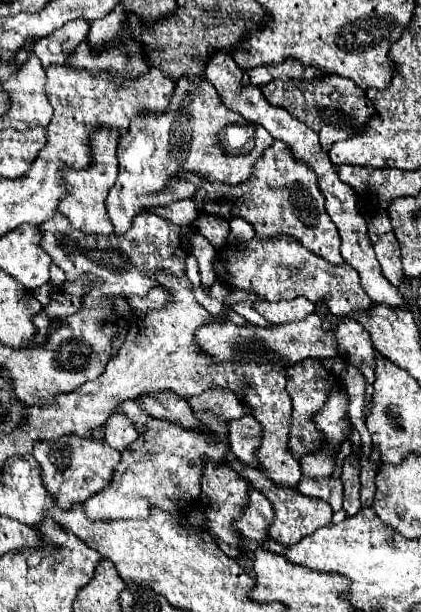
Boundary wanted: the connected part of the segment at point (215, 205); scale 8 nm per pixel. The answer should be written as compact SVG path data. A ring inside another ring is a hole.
M275 139L265 149L265 153L257 159L251 177L245 183L239 183L239 185L209 183L195 171L181 171L177 179L191 181L197 185L197 193L193 201L201 213L217 215L225 221L241 217L253 225L255 237L259 241L287 235L287 237L297 239L305 249L327 259L329 263L335 263L335 265L343 263L339 255L341 239L337 235L337 227L331 223L323 207L325 197L321 195L317 177L309 165L299 163L293 157L289 145L283 143L281 139Z

